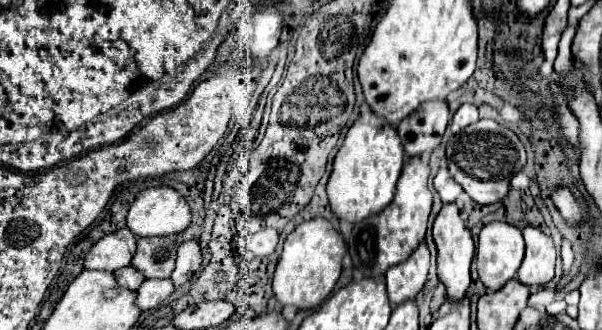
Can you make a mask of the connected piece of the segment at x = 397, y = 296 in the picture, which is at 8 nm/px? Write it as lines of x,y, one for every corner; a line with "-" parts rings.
425,241
411,253
403,263
397,263
387,269
387,293
391,305
399,305
407,299
415,299
421,291
429,271
429,249

